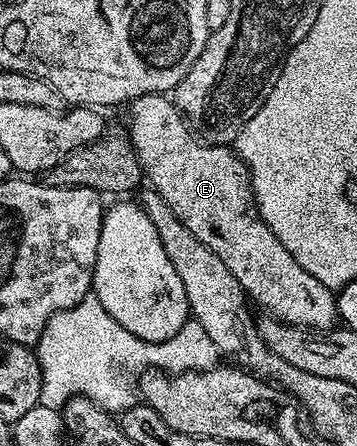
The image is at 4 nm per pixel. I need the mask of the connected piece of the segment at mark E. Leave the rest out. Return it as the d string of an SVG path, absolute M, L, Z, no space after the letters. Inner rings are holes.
M145 94L129 103L130 110L130 130L128 137L136 156L142 165L142 172L145 181L159 194L176 212L176 220L200 240L200 244L205 244L224 260L228 272L236 276L240 288L244 291L259 311L265 312L269 317L278 318L282 322L287 322L289 326L305 326L315 332L329 330L339 321L338 299L335 291L329 290L316 276L309 272L304 272L300 264L276 240L276 236L266 221L260 217L254 204L254 196L248 181L248 175L242 159L230 146L212 146L208 142L199 140L186 125L186 119L178 107L166 94Z

